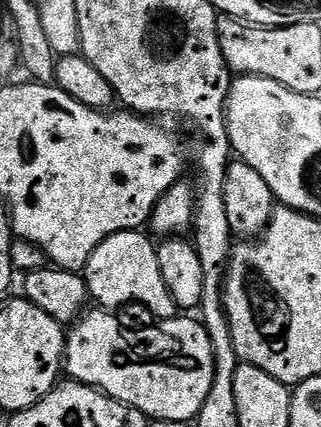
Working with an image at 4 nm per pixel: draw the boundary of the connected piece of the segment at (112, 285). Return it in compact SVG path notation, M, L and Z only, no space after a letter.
M142 231L117 233L104 239L104 243L92 251L92 259L88 259L86 264L86 286L91 298L107 311L118 311L121 305L130 305L135 301L143 305L154 319L177 317L180 310L164 284L164 275L160 275L160 259L155 242L150 242L144 234Z

